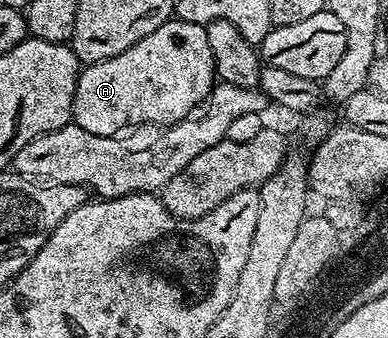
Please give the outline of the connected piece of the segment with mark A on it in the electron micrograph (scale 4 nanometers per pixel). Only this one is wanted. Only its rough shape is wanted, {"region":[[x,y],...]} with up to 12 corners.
{"region":[[172,18],[80,71],[98,137],[175,124],[216,80],[206,27]]}

